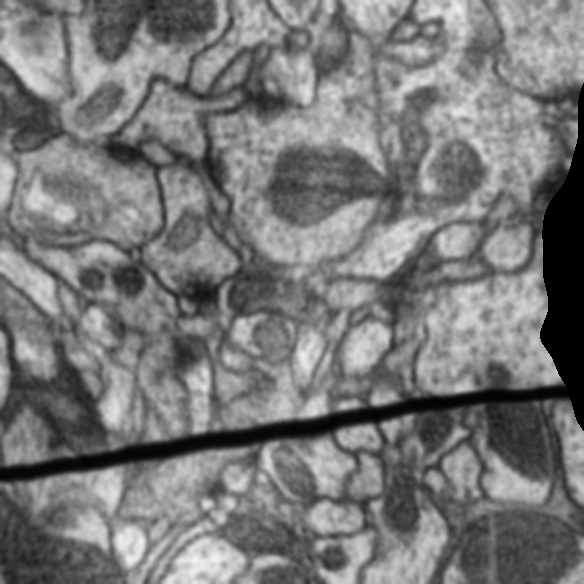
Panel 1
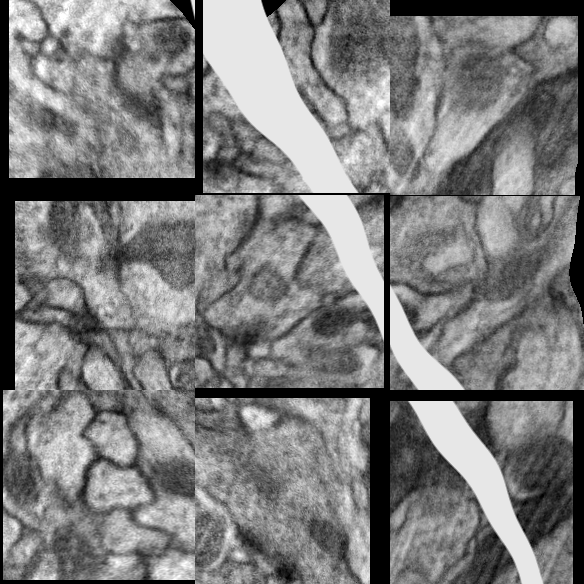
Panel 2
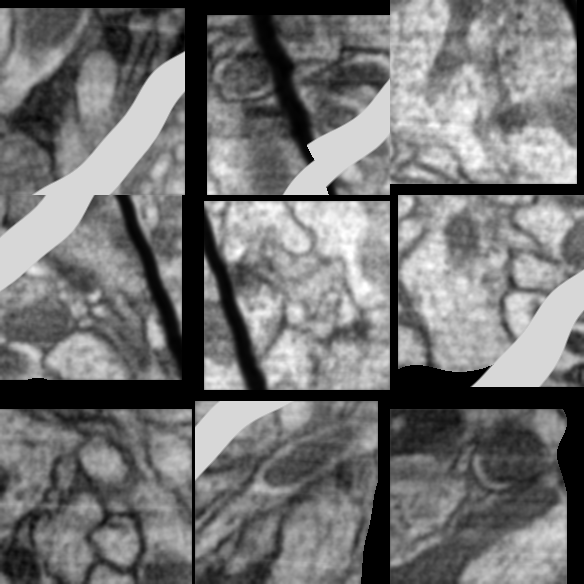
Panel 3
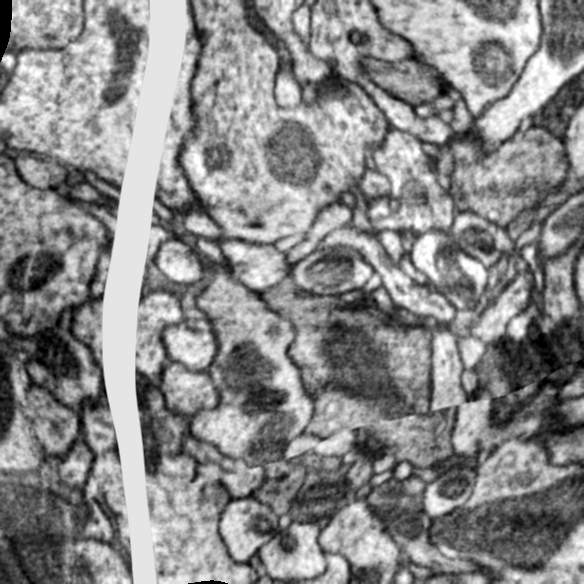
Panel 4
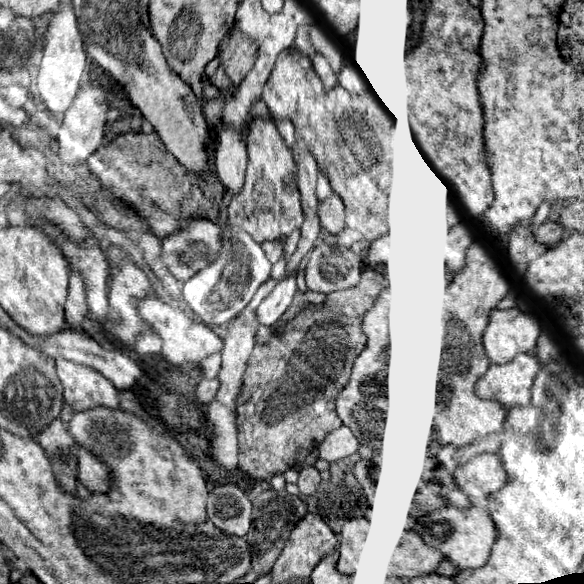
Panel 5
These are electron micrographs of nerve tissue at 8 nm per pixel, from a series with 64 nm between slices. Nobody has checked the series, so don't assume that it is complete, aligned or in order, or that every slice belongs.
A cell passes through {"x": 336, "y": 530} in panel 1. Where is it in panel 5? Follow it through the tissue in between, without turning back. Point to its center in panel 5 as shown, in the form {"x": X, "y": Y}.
{"x": 483, "y": 475}

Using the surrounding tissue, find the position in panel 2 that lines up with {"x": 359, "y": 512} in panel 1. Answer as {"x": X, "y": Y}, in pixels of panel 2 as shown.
{"x": 155, "y": 565}

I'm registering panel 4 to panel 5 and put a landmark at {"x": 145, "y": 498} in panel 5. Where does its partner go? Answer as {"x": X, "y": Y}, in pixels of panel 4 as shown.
{"x": 531, "y": 473}

